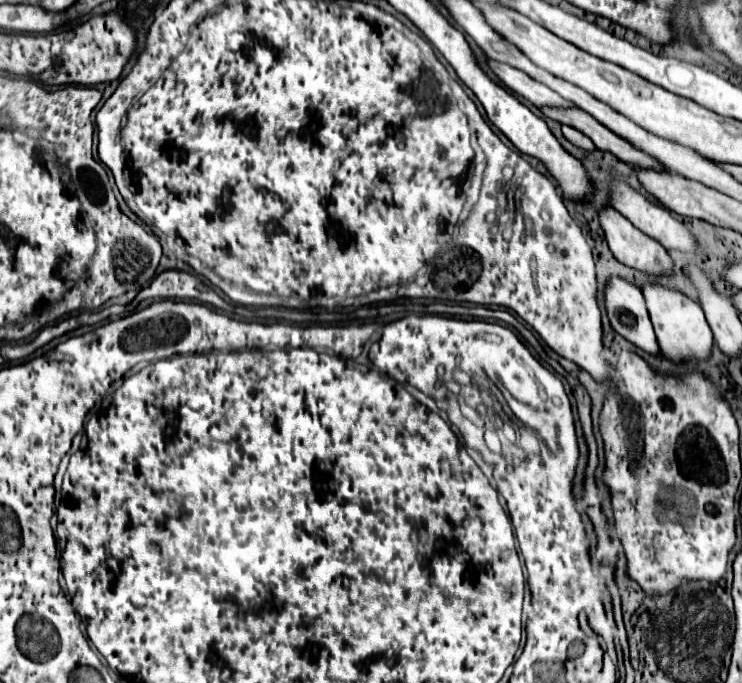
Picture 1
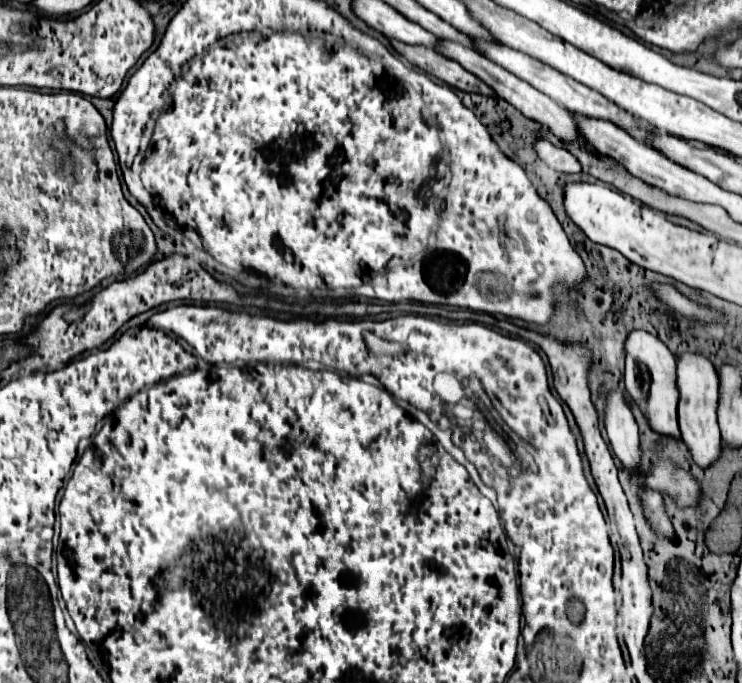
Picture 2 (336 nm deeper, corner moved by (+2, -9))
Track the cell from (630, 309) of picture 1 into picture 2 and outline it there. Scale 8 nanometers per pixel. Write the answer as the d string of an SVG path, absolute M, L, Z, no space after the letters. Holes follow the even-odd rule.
M636 330L626 340L626 392L638 404L642 414L648 420L652 432L680 440L678 430L678 386L676 386L676 358L656 336Z

